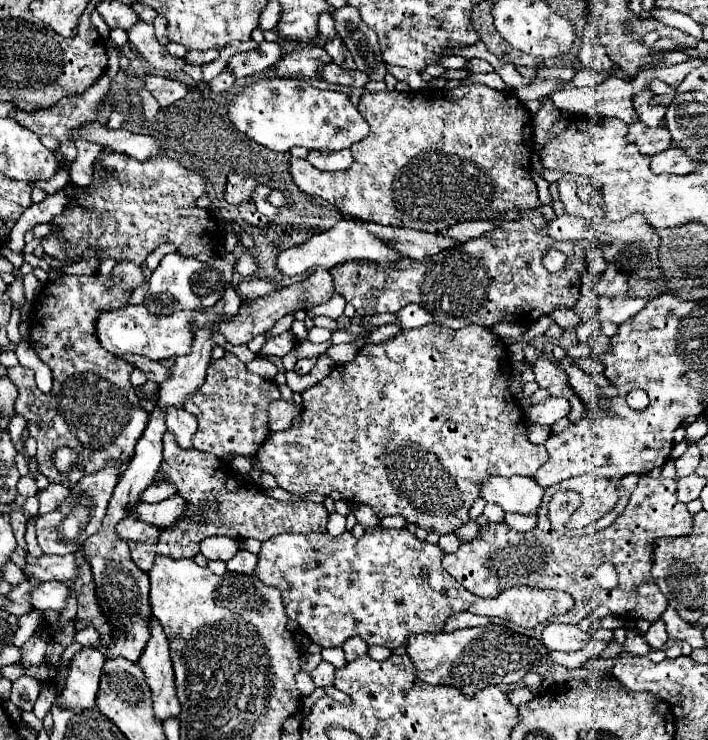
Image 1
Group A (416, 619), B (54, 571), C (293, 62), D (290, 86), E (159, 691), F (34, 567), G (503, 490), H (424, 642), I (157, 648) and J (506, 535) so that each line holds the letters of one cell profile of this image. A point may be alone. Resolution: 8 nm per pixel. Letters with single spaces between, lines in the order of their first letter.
A
B F
C
D
E I
G
H
J

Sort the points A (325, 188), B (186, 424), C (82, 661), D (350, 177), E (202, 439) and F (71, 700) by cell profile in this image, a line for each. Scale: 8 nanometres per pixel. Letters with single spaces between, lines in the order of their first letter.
A D
B
C F
E

